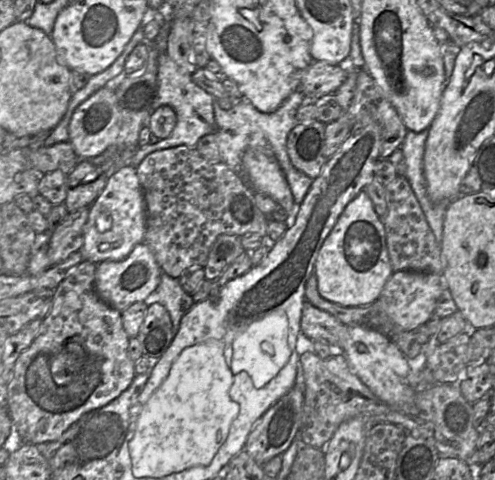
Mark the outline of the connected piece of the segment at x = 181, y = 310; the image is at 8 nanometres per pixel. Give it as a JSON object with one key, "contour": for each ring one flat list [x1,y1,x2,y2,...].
{"contour":[[162,272,160,282,145,300,146,305,158,302,162,304,168,311,174,336,177,334,182,317,193,306,193,297,186,293,178,279,172,278]]}

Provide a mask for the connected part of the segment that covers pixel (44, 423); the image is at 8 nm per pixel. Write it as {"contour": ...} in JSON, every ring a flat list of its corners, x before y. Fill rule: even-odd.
{"contour":[[83,260,68,271,66,277,54,289,52,307,49,313,42,319,42,323,36,337,31,345,20,353,15,362,12,377,7,383,6,406,13,421,14,428,19,433,23,443,41,445,43,443,56,441,81,416,92,410,99,409,116,399,130,386,136,375,135,363,128,355,129,337,122,325,121,312,101,300,95,291,94,284,96,267,97,264,88,260]]}

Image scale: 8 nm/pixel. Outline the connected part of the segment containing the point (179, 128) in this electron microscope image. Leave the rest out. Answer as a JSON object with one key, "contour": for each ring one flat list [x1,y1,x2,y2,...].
{"contour":[[161,52,158,57,157,82,157,97,152,110,162,105,170,106,177,115,177,123,169,137,159,140,157,144,138,148,129,165,135,169,148,154,154,151,178,146,195,147,201,137,215,132,214,97,196,85,191,79,191,74,179,68,166,52]]}

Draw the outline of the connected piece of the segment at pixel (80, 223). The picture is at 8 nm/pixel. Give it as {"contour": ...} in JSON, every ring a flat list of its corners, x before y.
{"contour":[[90,206,68,213,63,222,51,232,47,256,50,265,66,260,83,245,83,229,88,220]]}

